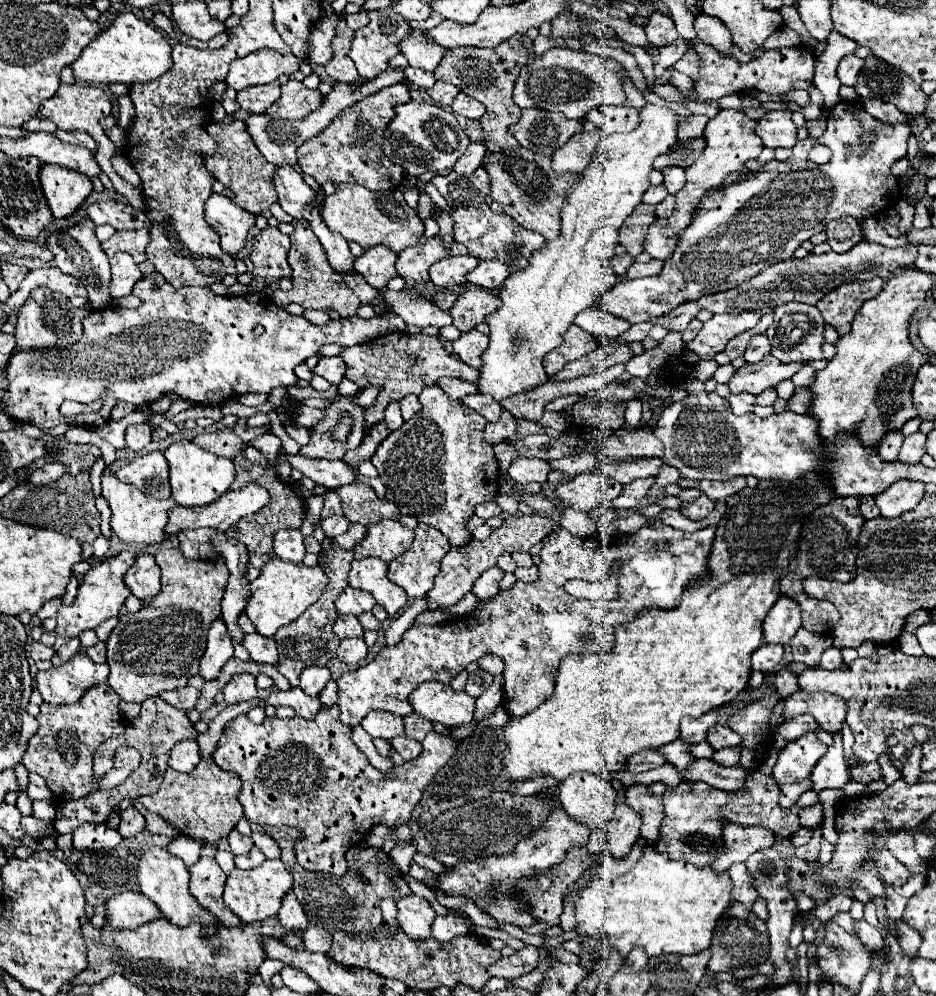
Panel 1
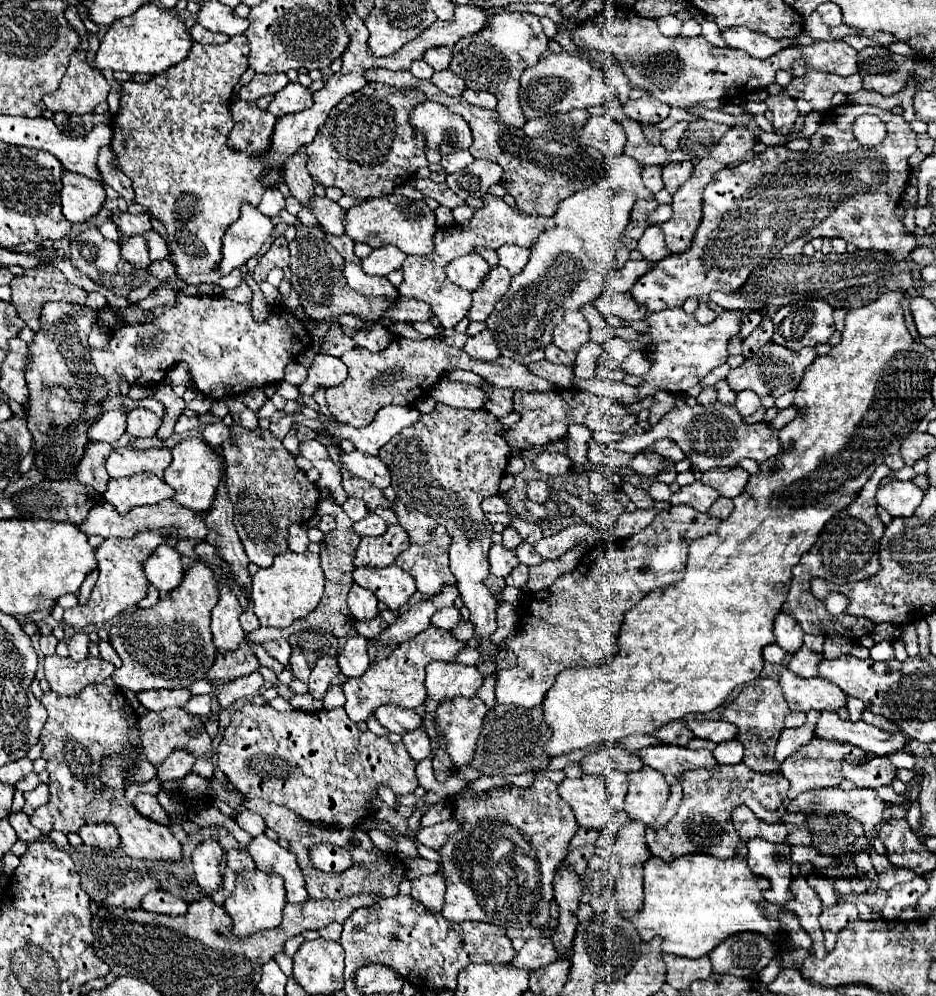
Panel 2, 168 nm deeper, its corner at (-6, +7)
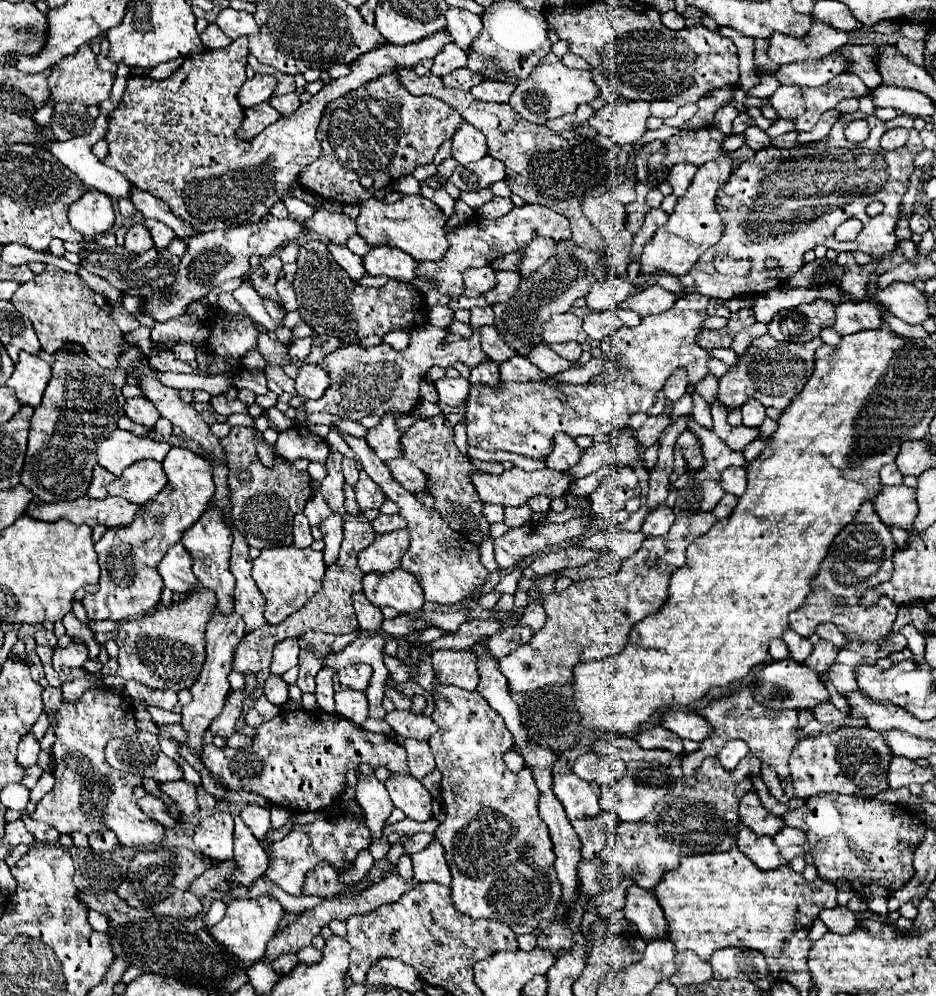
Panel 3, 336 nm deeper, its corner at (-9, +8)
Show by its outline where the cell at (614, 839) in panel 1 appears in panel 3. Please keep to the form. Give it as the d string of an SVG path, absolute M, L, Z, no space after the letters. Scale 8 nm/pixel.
M636 884L626 890L624 916L638 926L638 932L642 934L644 942L668 938L664 910L660 908L656 896L652 892L644 892L644 888L636 888Z

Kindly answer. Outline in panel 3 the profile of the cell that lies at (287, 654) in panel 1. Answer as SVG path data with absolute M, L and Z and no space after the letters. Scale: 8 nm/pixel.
M306 632L300 638L300 674L296 680L296 686L306 694L316 692L316 674L320 670L320 656L326 656L328 652L338 652L340 648L348 646L352 640L344 644L344 636L324 634L324 632Z

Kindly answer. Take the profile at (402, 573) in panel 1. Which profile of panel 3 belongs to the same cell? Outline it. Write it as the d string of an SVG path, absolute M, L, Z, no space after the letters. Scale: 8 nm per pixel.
M338 426L336 430L340 436L346 440L346 444L352 448L356 454L356 460L362 464L364 472L384 490L384 494L394 500L400 506L400 514L408 522L408 532L412 536L408 552L402 556L402 568L412 572L418 580L418 584L424 590L424 596L428 602L444 604L444 606L454 606L464 602L466 598L472 596L472 592L480 592L482 586L488 580L488 570L480 564L480 548L472 542L468 542L464 536L454 532L448 522L434 510L426 508L422 502L416 500L416 496L408 490L404 490L390 474L390 468L372 452L368 442L364 438L354 438L344 434Z

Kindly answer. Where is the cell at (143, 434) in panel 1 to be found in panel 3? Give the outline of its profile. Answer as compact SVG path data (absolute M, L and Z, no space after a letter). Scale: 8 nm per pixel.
M136 396L126 400L126 416L132 418L134 422L140 422L152 428L160 418L160 412L156 412L156 406L150 400L146 400L144 396Z

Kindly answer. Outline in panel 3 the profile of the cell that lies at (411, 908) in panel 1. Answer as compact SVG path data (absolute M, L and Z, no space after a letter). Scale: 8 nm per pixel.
M436 838L422 852L412 854L412 862L414 862L414 878L418 882L450 884L450 870L444 860L444 848Z

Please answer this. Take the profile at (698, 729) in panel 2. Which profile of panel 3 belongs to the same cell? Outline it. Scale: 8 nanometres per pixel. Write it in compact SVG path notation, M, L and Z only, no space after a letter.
M672 708L666 710L666 714L662 716L662 726L678 734L680 738L688 738L696 742L702 742L712 732L710 724L704 718L700 718L696 712L682 712Z

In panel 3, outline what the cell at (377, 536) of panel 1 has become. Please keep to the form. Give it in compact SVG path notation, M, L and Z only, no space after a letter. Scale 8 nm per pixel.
M408 530L376 534L374 542L360 552L358 564L362 572L392 572L400 568L400 560L410 546Z

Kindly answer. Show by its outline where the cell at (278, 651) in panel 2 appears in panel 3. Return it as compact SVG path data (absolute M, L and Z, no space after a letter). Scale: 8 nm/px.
M296 638L282 640L274 648L274 662L270 666L270 672L282 676L286 670L290 670L292 666L298 664L298 654L300 654L300 646L298 646Z

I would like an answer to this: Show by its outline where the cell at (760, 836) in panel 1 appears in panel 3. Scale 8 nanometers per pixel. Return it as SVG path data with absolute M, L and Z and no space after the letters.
M750 790L742 800L740 800L740 822L746 824L756 836L774 836L782 826L782 818L774 816L772 812L768 812L762 802L760 796L756 794L756 790Z

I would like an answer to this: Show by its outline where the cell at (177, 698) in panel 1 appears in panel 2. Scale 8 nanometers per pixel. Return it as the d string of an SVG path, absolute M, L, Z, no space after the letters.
M155 689L155 691L141 691L139 701L145 709L163 711L167 707L181 707L191 699L189 689Z

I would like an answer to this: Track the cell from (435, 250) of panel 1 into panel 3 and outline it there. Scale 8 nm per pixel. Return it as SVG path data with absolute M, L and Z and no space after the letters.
M526 204L522 208L514 208L510 214L502 216L498 220L472 218L464 226L456 228L454 232L448 232L450 250L440 262L424 262L424 264L416 266L416 278L412 280L412 284L416 284L416 288L420 288L422 292L428 292L430 284L426 282L426 278L434 278L438 282L438 290L452 298L452 296L464 292L462 274L466 268L486 266L492 260L496 260L508 252L516 252L516 250L524 248L536 236L550 236L554 240L568 240L572 236L570 222L566 216L554 212L546 206L540 206L540 204Z

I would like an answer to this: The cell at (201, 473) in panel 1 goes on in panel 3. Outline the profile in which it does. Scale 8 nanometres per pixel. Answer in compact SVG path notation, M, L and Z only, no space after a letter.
M174 446L162 460L162 468L166 472L168 484L160 492L160 496L142 504L136 512L136 520L130 526L106 530L106 534L96 542L98 564L102 568L100 590L96 594L86 594L82 600L82 606L86 608L90 620L120 622L126 618L140 618L152 614L160 604L160 594L164 588L162 578L156 570L160 560L164 558L164 552L172 544L180 542L184 530L200 518L200 514L208 506L208 500L212 500L214 496L212 464L202 456L186 448Z

